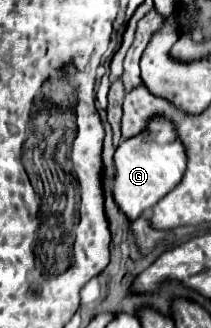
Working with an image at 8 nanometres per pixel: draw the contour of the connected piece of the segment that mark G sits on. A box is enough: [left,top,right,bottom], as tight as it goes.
[111,118,187,220]

